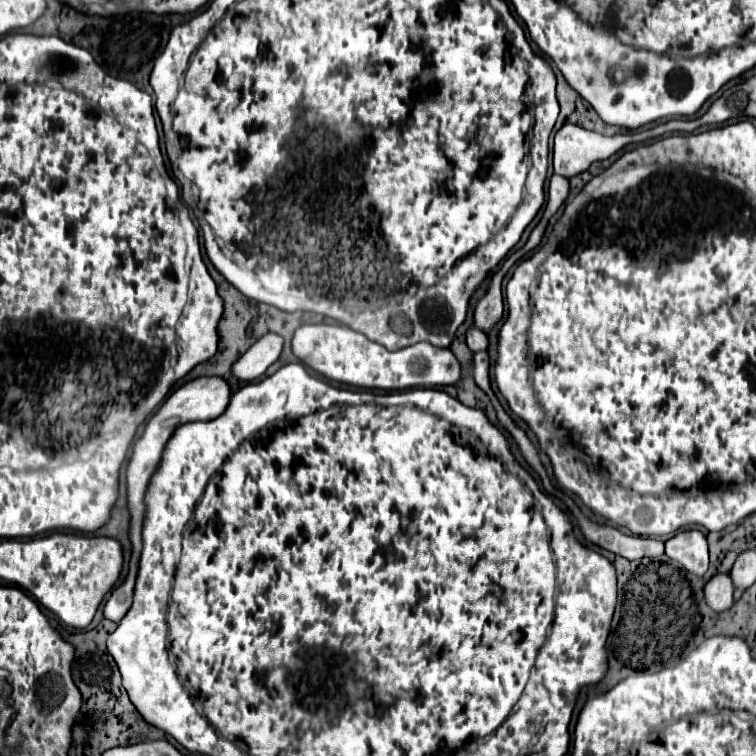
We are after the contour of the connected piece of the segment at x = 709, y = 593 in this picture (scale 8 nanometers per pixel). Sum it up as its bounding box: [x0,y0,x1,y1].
[705,573,733,613]

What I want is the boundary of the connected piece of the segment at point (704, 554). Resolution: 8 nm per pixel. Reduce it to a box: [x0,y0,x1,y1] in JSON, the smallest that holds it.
[665,531,709,575]

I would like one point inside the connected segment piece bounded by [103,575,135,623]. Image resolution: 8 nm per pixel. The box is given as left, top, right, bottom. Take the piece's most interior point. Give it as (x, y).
(119, 603)

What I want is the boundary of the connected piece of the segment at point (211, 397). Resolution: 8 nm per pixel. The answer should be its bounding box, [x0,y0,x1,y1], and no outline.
[127,377,231,539]

